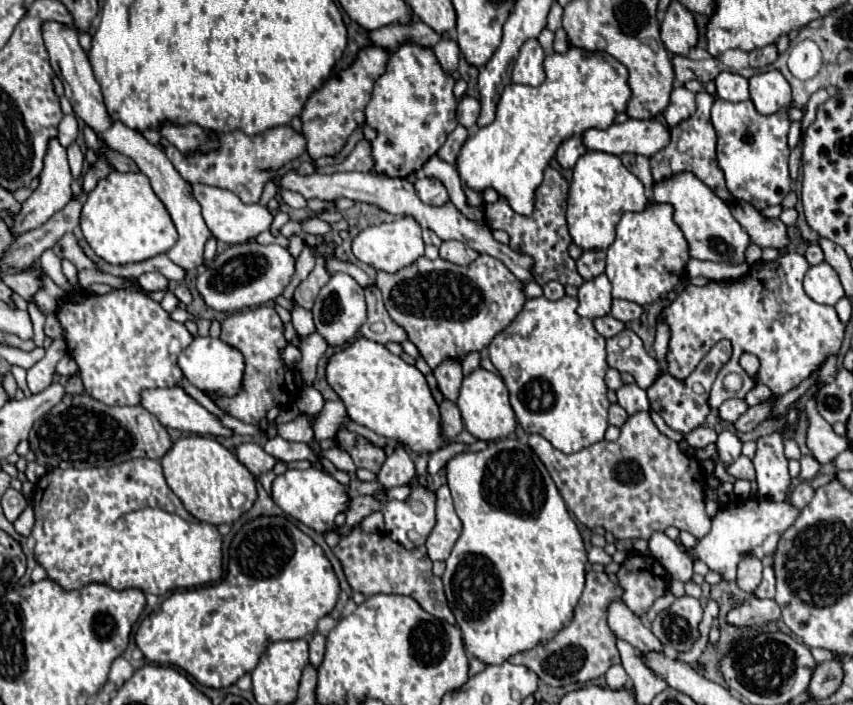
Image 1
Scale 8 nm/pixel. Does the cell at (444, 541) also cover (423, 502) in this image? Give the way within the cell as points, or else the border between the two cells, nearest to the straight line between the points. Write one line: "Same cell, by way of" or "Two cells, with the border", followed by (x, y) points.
Two cells, with the border (425, 545), (428, 536), (430, 536), (432, 530), (434, 529), (434, 526), (436, 525), (436, 497), (434, 490)

